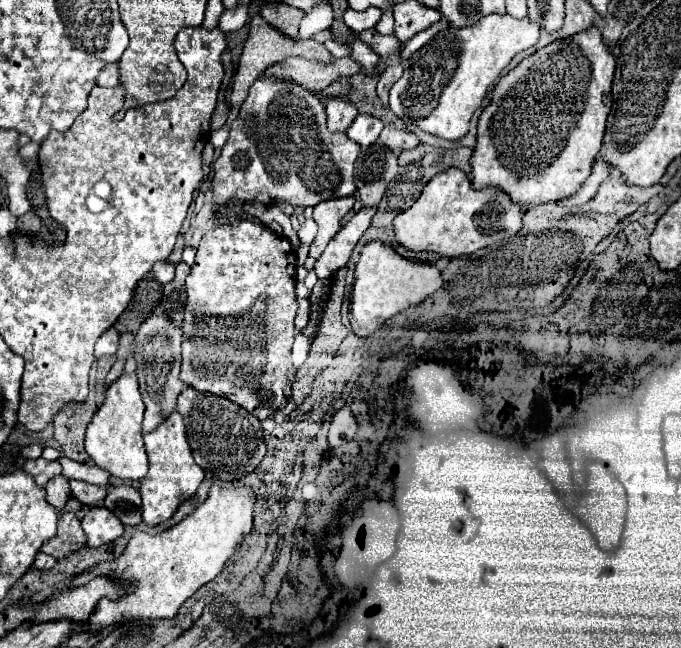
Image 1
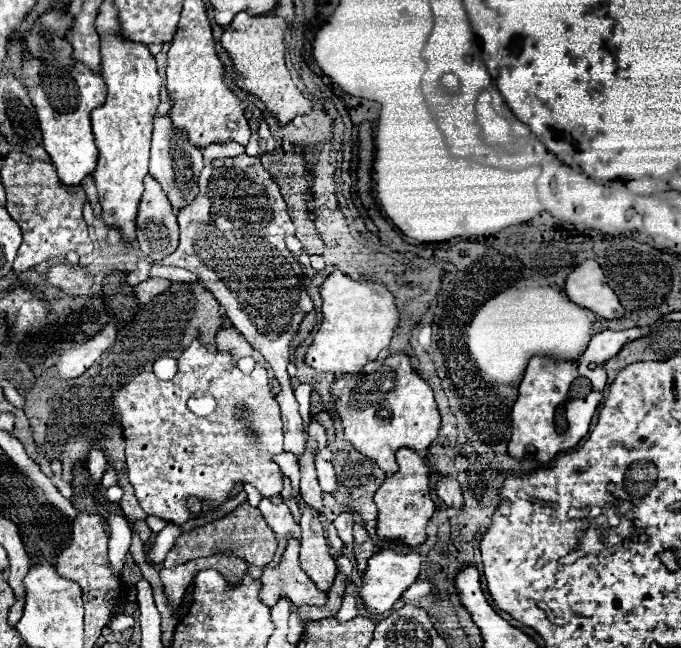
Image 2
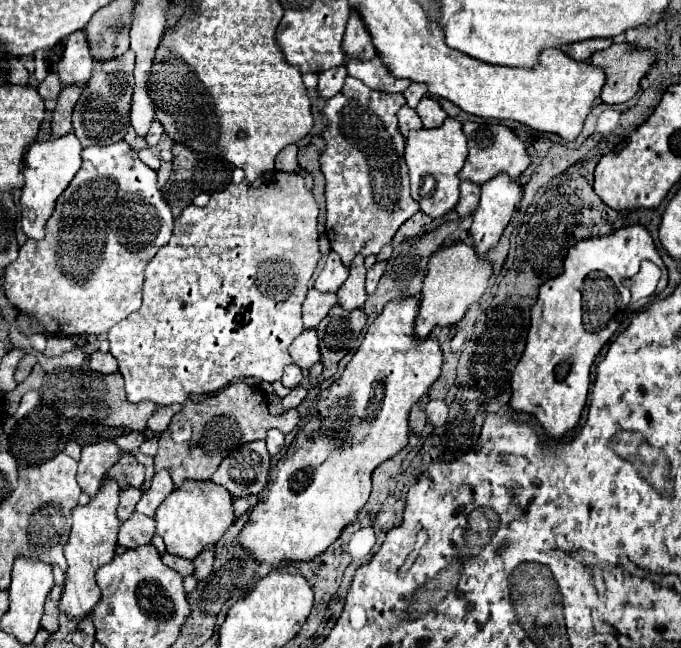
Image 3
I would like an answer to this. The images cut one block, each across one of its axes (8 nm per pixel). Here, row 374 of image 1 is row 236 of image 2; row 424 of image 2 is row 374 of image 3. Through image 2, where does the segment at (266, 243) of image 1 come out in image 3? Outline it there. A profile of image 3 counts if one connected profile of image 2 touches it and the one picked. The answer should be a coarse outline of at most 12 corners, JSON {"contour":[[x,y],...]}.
{"contour":[[296,364],[286,366],[282,384],[296,388],[302,378],[302,370]]}

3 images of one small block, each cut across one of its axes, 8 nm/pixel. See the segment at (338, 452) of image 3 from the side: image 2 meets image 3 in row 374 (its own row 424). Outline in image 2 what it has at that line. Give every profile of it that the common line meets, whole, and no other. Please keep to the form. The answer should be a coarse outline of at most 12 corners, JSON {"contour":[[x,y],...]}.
{"contour":[[404,354],[336,378],[344,438],[386,476],[440,414]]}

